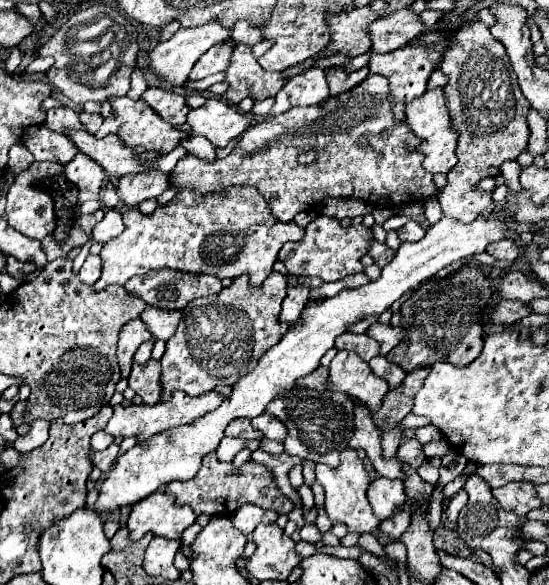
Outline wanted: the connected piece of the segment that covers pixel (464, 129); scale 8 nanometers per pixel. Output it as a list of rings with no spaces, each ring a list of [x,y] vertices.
[[[480,20],[468,22],[452,34],[440,70],[448,76],[444,90],[448,94],[452,120],[456,122],[456,130],[460,130],[460,142],[456,148],[458,164],[448,172],[448,184],[438,194],[438,202],[444,216],[468,224],[480,214],[486,216],[492,208],[490,194],[474,192],[476,182],[486,176],[498,176],[498,168],[504,160],[516,160],[518,154],[526,150],[530,130],[524,116],[530,104],[520,94],[504,46],[492,38],[490,28]]]

